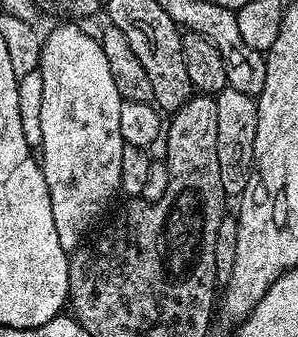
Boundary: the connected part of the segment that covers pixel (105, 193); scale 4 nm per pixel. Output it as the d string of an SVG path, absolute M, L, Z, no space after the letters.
M62 22L54 29L50 37L41 44L40 68L43 79L43 103L40 110L40 128L43 129L43 139L39 148L39 162L41 172L47 181L47 193L51 193L51 213L55 213L55 233L59 233L59 245L70 253L77 250L86 242L85 234L97 223L97 218L109 207L113 198L118 198L121 182L119 181L119 165L123 158L123 149L126 143L123 141L123 133L119 133L119 109L123 102L119 89L115 89L115 77L111 77L111 65L107 65L107 57L103 54L100 42L93 39L85 31L80 31L73 23Z

